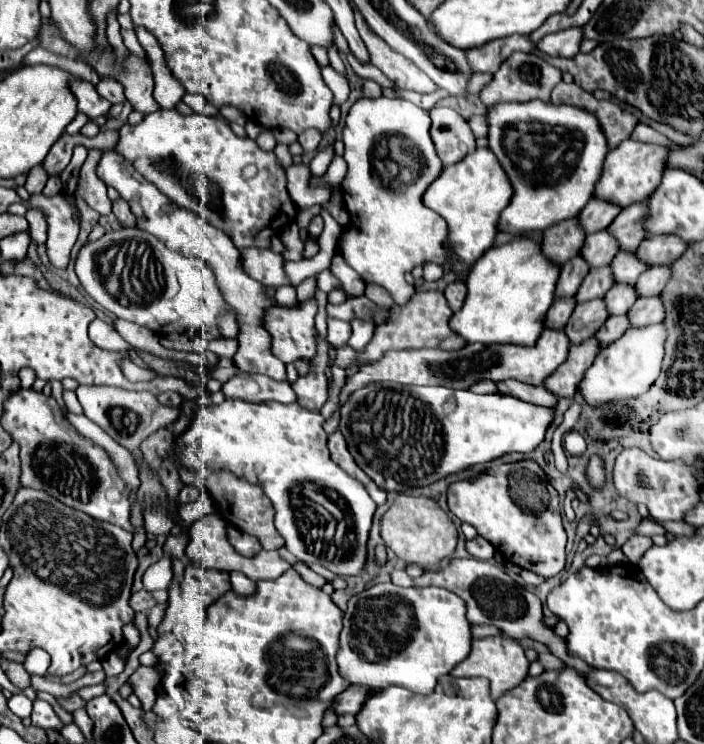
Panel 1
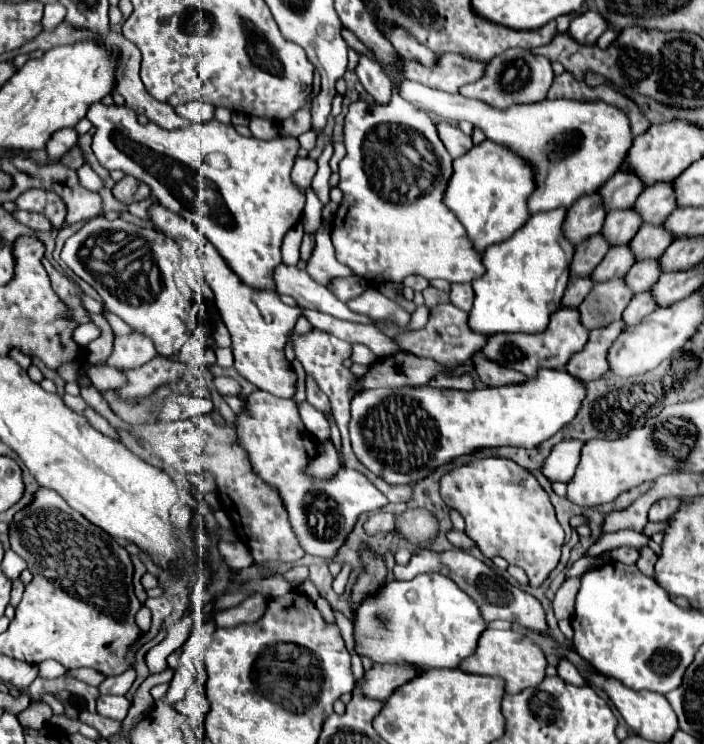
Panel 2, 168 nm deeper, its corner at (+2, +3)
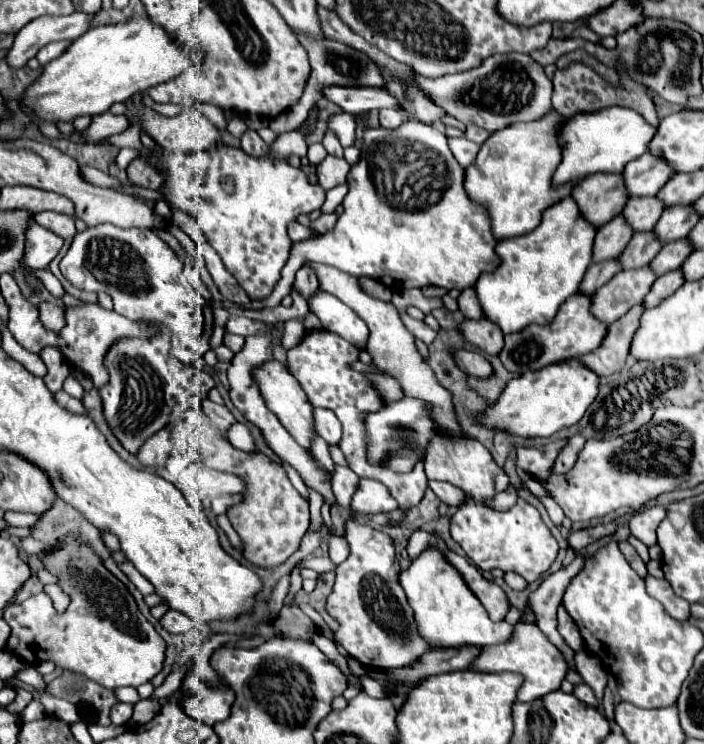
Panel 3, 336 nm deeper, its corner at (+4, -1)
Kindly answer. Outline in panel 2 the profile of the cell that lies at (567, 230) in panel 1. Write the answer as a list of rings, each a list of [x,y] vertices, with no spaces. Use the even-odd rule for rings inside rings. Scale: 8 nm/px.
[[[589,194],[579,198],[569,210],[563,220],[563,236],[577,246],[583,242],[583,238],[591,238],[591,234],[597,234],[605,220],[605,208],[599,198],[599,194]]]

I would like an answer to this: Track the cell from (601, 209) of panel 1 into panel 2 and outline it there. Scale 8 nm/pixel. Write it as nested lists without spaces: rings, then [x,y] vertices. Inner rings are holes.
[[[615,172],[601,188],[599,196],[603,198],[603,206],[607,206],[607,212],[611,210],[627,210],[635,204],[637,196],[643,192],[643,184],[633,174]]]

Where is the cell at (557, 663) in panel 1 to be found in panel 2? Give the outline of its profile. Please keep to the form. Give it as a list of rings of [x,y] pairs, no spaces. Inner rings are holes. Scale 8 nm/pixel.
[[[565,658],[559,660],[559,664],[557,664],[557,676],[561,676],[565,682],[569,682],[573,686],[585,686],[585,680],[579,674],[579,670]]]

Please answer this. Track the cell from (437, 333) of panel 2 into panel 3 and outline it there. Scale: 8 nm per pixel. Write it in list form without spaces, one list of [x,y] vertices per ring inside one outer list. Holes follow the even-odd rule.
[[[487,318],[465,320],[461,324],[461,334],[467,342],[479,346],[485,354],[499,354],[503,346],[503,334],[499,326],[493,326]]]

